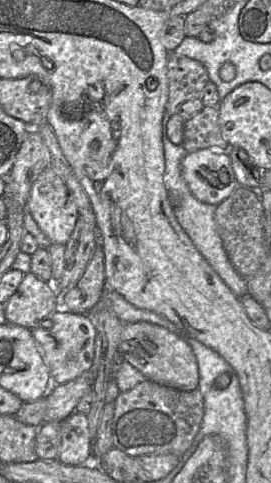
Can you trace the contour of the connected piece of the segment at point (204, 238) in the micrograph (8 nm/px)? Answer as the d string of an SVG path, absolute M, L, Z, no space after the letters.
M162 128L162 140L164 146L164 184L168 191L168 199L171 204L174 215L190 237L195 247L217 272L224 283L230 290L239 298L248 293L246 279L238 274L230 262L228 255L223 247L221 238L219 237L218 229L215 221L215 211L217 206L203 203L199 201L188 188L182 175L181 163L184 157L188 154L187 150L181 145L175 145L167 136L167 129Z

